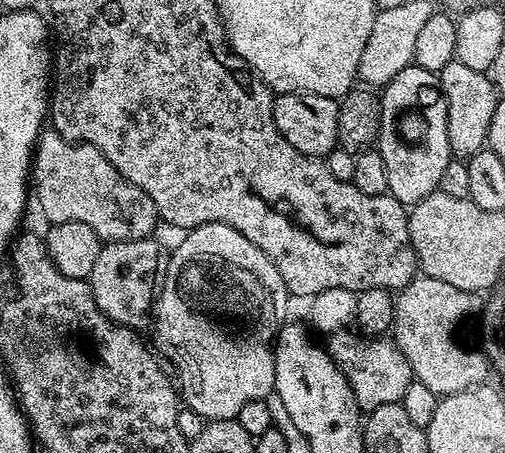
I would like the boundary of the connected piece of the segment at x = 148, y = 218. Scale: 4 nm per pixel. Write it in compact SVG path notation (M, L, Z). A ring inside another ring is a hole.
M52 129L42 130L37 136L37 145L31 160L31 191L37 194L37 203L45 214L46 224L66 223L79 221L79 225L88 225L95 229L95 233L103 241L116 241L119 239L148 239L159 224L159 216L155 203L147 193L137 188L129 180L125 180L103 157L99 149L90 143L70 143L69 140Z

